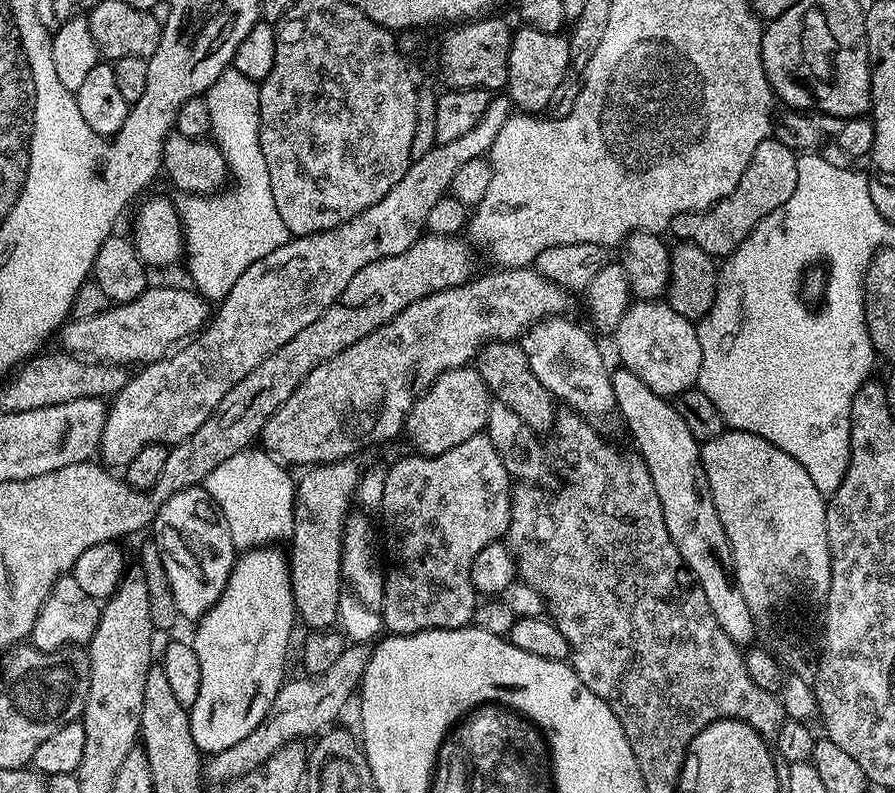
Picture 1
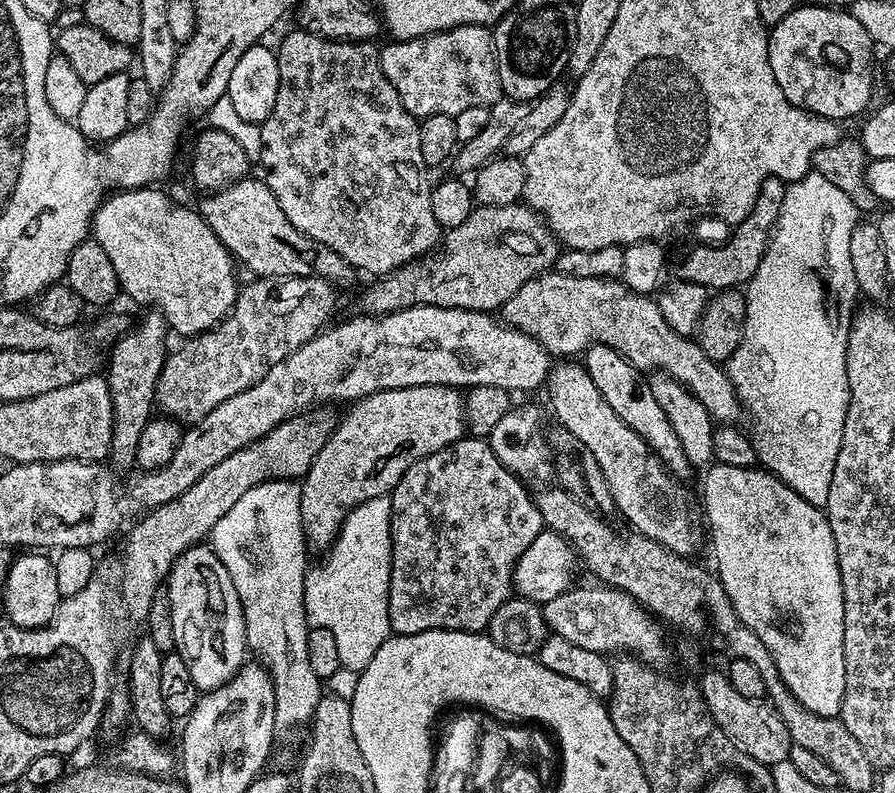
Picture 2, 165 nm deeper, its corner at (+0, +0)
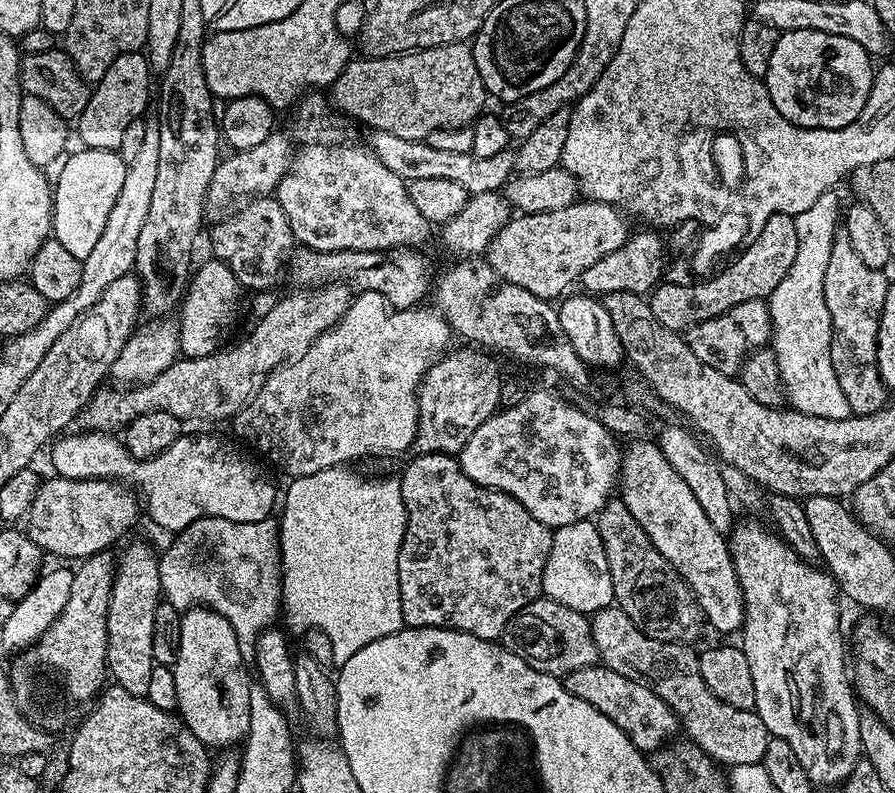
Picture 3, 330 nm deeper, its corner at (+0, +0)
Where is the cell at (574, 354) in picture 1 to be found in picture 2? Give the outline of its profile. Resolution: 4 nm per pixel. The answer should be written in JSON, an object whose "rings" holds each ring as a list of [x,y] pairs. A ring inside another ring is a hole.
{"rings":[[[556,362],[551,365],[546,389],[548,396],[552,399],[552,408],[556,411],[555,423],[561,428],[570,430],[590,454],[594,454],[598,466],[604,475],[604,484],[612,495],[614,503],[620,507],[620,512],[629,520],[635,531],[641,532],[646,538],[658,542],[668,552],[679,556],[695,557],[696,547],[700,544],[700,532],[696,529],[696,520],[692,517],[692,504],[688,501],[688,492],[683,488],[681,481],[673,476],[665,468],[664,463],[657,458],[656,453],[650,450],[650,446],[642,439],[633,428],[626,426],[618,414],[610,407],[610,402],[602,398],[598,386],[594,386],[594,378],[585,370],[580,362]]]}

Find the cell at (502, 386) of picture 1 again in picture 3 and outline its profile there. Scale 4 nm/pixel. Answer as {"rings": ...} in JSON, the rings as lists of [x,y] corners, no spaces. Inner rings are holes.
{"rings":[[[609,499],[601,512],[596,513],[594,523],[606,550],[606,566],[610,566],[615,607],[621,608],[626,618],[630,618],[630,622],[634,622],[634,626],[650,638],[675,644],[692,642],[702,625],[702,613],[696,597],[678,570],[674,570],[674,566],[658,554],[654,542],[650,542],[646,530],[638,526],[623,499]]]}

